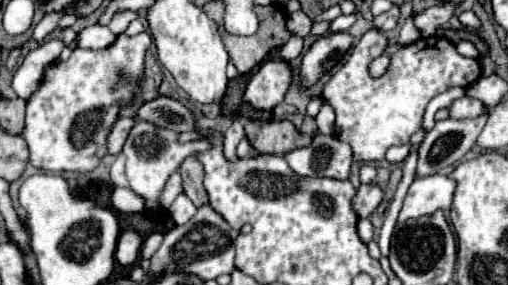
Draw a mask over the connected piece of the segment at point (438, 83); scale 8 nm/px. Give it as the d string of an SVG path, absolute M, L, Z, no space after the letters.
M369 30L352 48L348 62L332 74L322 92L322 98L336 110L334 134L352 146L356 162L382 160L390 146L408 142L410 136L422 128L424 110L434 96L454 86L468 88L482 76L480 60L458 54L456 46L442 38L442 46L434 42L428 42L424 48L418 44L402 46L392 56L388 72L380 78L372 78L368 74L368 64L380 56L387 45L388 40L382 32Z

